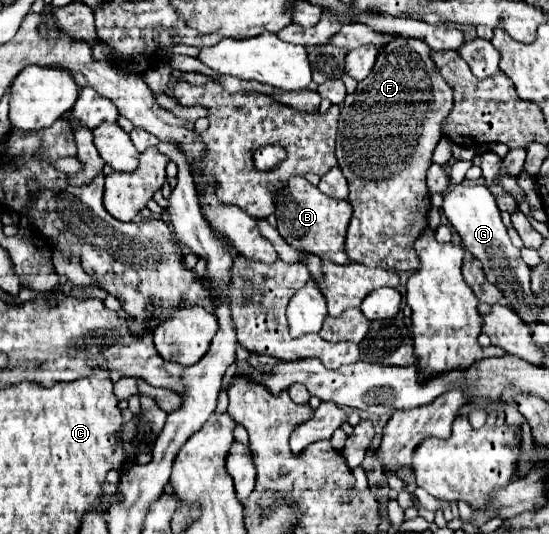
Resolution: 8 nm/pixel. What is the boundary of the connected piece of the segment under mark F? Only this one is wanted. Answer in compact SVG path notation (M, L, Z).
M397 36L379 50L371 76L357 84L353 94L347 94L341 104L337 128L337 162L349 182L347 200L353 206L353 216L345 236L345 252L353 262L367 266L383 266L387 270L417 270L419 260L413 250L413 240L427 228L427 212L431 206L425 174L431 166L433 150L443 138L441 124L453 108L453 88L441 78L441 72L431 62L431 48L419 38Z

